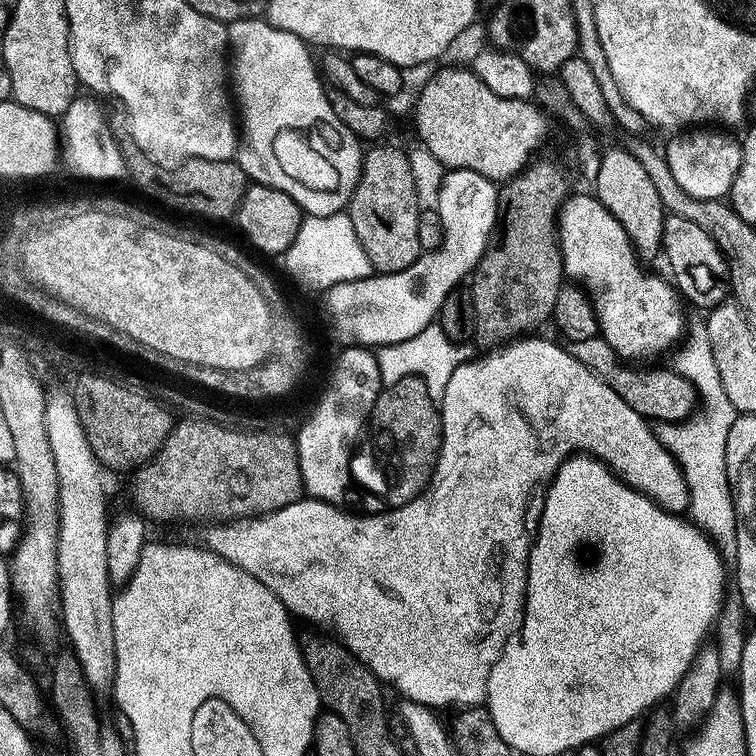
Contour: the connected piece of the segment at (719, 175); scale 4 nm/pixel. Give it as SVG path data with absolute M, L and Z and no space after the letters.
M688 130L676 134L666 149L666 157L674 182L694 199L719 200L727 197L732 191L732 183L738 174L738 166L742 162L741 141L727 136L727 131Z

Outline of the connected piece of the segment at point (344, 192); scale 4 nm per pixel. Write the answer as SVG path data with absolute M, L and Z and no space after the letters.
M247 18L233 20L227 25L227 30L230 45L230 72L231 75L232 72L236 75L234 100L238 105L238 147L234 159L240 165L240 169L244 171L245 177L249 181L265 184L274 190L282 190L282 194L290 194L290 198L294 198L294 202L298 202L301 213L310 216L329 216L335 212L345 211L348 207L348 199L352 197L358 186L364 152L362 151L361 141L357 140L355 134L346 130L346 126L342 126L342 122L338 122L338 114L334 114L334 110L328 101L325 81L314 63L314 56L312 60L311 54L308 53L310 51L309 45L299 36L290 34L281 28L275 28L264 18L260 18L260 20L247 20Z

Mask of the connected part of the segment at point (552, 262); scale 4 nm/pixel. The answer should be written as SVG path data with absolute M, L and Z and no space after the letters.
M516 176L510 180L505 180L499 185L496 193L496 221L492 227L492 233L488 239L488 245L484 248L482 258L476 264L476 267L472 269L470 273L470 291L474 298L474 318L476 319L476 335L474 337L475 343L480 343L484 350L495 350L503 345L512 343L513 340L518 340L527 337L535 330L539 324L548 324L552 318L552 311L554 310L554 302L558 298L558 290L566 282L564 275L564 263L562 262L562 254L560 253L560 234L558 231L558 221L560 218L560 212L554 212L550 210L550 200L536 200L536 194L516 194L514 188L514 182L518 182Z

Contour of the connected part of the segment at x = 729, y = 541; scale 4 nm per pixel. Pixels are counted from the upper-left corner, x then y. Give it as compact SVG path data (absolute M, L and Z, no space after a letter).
M703 323L696 324L687 329L682 343L675 349L670 361L671 367L682 378L686 378L696 388L698 397L698 411L679 424L657 423L654 431L656 436L666 446L666 450L678 462L682 474L686 478L686 486L690 494L687 515L693 524L716 545L716 551L725 561L732 562L736 559L736 515L732 492L728 488L728 475L726 474L726 437L730 435L730 426L734 426L738 413L734 406L730 406L730 398L726 398L726 389L722 386L722 378L718 375L718 366L714 363L714 354L710 350L710 338L707 327Z

